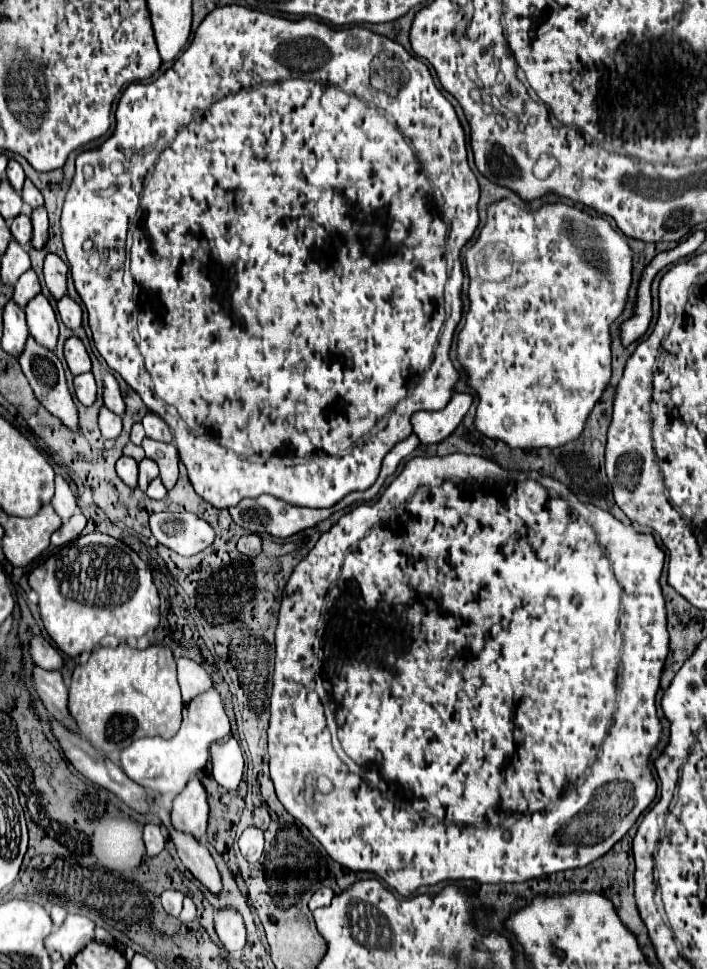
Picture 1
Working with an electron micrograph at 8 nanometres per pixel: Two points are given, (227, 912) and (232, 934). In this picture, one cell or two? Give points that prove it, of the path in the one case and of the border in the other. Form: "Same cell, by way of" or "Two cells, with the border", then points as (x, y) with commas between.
Same cell, by way of (232, 923)

